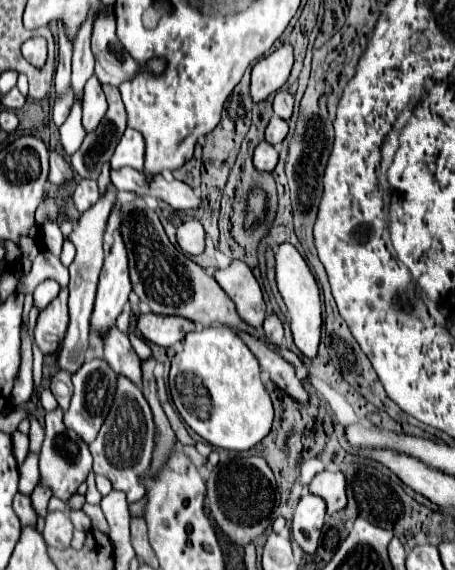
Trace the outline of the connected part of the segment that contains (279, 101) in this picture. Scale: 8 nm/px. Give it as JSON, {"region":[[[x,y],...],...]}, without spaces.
{"region":[[[286,89],[278,91],[278,95],[274,97],[274,113],[280,119],[288,121],[292,117],[292,107],[294,107],[294,97]]]}

